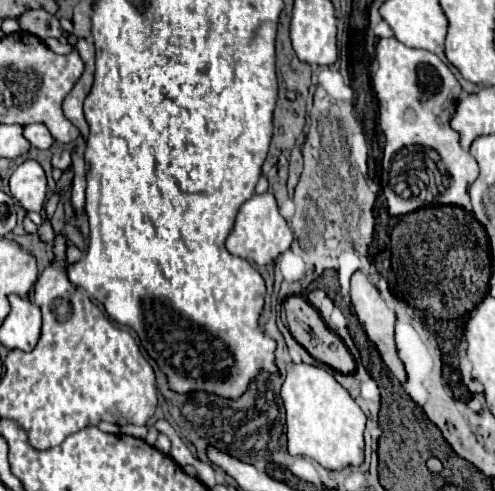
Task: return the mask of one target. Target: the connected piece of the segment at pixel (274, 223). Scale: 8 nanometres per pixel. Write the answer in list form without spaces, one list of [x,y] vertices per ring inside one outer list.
[[[265,192],[265,194],[249,198],[239,208],[237,218],[235,218],[235,226],[233,226],[231,234],[227,236],[225,246],[227,246],[227,250],[231,254],[241,256],[241,258],[245,258],[251,264],[265,266],[265,264],[273,262],[285,250],[289,250],[291,242],[293,242],[293,232],[289,230],[285,218],[279,214],[279,208],[277,208],[277,202],[275,202],[273,194]]]

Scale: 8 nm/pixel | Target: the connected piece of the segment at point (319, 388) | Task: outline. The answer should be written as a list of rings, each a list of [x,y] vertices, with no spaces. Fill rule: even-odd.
[[[289,362],[281,386],[281,400],[285,406],[289,454],[309,456],[327,470],[339,470],[363,462],[363,430],[367,418],[329,370],[303,362]]]

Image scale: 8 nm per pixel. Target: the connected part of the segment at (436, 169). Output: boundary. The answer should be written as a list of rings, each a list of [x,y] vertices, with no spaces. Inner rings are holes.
[[[397,38],[379,40],[375,52],[379,68],[373,76],[373,88],[379,104],[378,123],[385,132],[381,188],[389,216],[437,204],[469,208],[467,190],[479,176],[479,166],[461,148],[459,134],[449,128],[447,118],[461,94],[455,76],[433,52],[409,48]]]

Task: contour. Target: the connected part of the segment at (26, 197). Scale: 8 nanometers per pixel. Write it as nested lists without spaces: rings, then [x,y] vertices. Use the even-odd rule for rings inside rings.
[[[25,160],[15,168],[9,180],[11,196],[27,210],[41,212],[45,206],[47,194],[47,178],[43,168],[35,160]]]

